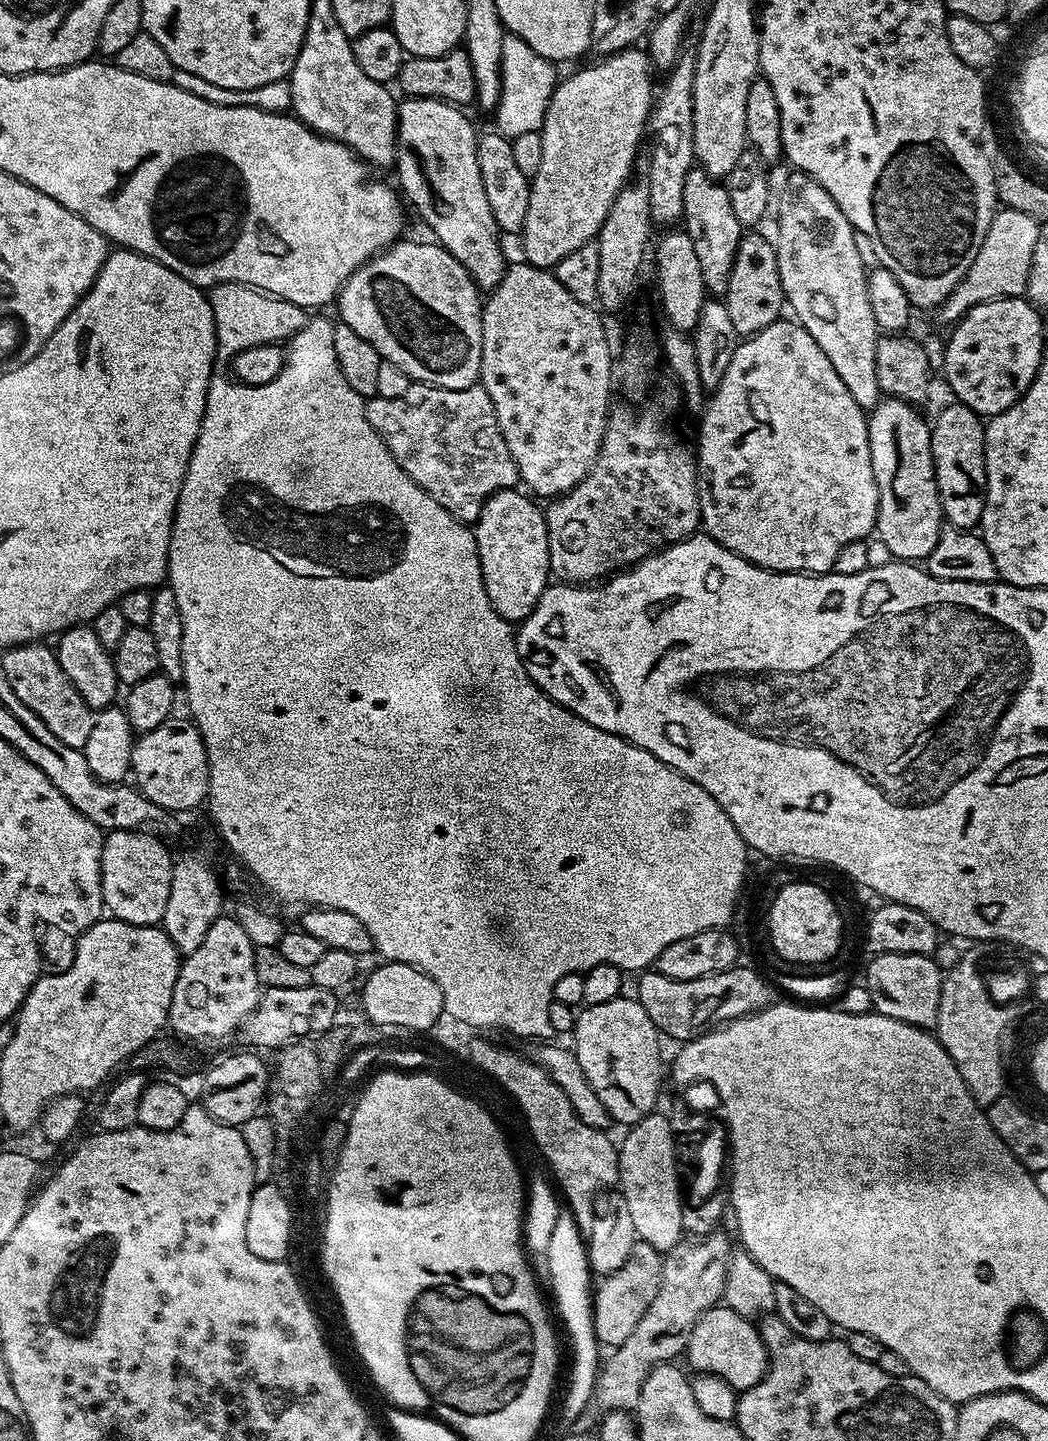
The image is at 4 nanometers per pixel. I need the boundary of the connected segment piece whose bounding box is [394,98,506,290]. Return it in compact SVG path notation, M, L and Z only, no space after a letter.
M404 98L396 110L396 162L394 173L400 179L398 188L406 197L407 203L416 207L416 212L432 227L435 243L445 248L461 266L472 275L477 288L491 290L498 286L504 277L506 261L504 248L500 245L502 233L494 222L490 202L486 202L486 189L482 187L482 173L478 170L475 128L461 109L445 100L430 98Z

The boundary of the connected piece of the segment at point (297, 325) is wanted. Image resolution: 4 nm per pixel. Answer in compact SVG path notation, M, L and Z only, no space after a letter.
M215 284L207 289L210 310L214 310L216 327L216 359L231 361L242 350L250 350L263 344L279 344L292 339L310 319L309 313L294 302L286 302L280 296L270 296L248 284Z

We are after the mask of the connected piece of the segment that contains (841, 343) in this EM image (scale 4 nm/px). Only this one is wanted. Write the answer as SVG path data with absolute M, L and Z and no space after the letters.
M795 170L789 173L774 208L774 243L784 299L787 307L792 307L791 315L830 358L830 366L838 370L854 401L871 410L882 398L874 366L878 329L870 311L869 269L864 268L864 256L856 245L858 233L846 214L838 210L838 202L814 178Z

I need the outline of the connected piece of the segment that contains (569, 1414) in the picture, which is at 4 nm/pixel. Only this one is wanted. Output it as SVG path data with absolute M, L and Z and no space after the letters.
M562 1210L558 1216L556 1225L550 1237L547 1250L547 1265L549 1266L550 1274L550 1291L552 1290L556 1298L556 1306L562 1318L562 1322L566 1328L567 1334L570 1336L572 1342L572 1370L570 1372L570 1382L562 1408L562 1420L566 1424L574 1423L582 1414L584 1408L593 1401L596 1389L596 1379L599 1376L600 1363L602 1360L602 1352L600 1356L600 1343L596 1336L593 1324L592 1312L592 1278L591 1269L588 1266L588 1251L587 1243L583 1238L577 1222L572 1216L571 1212Z

